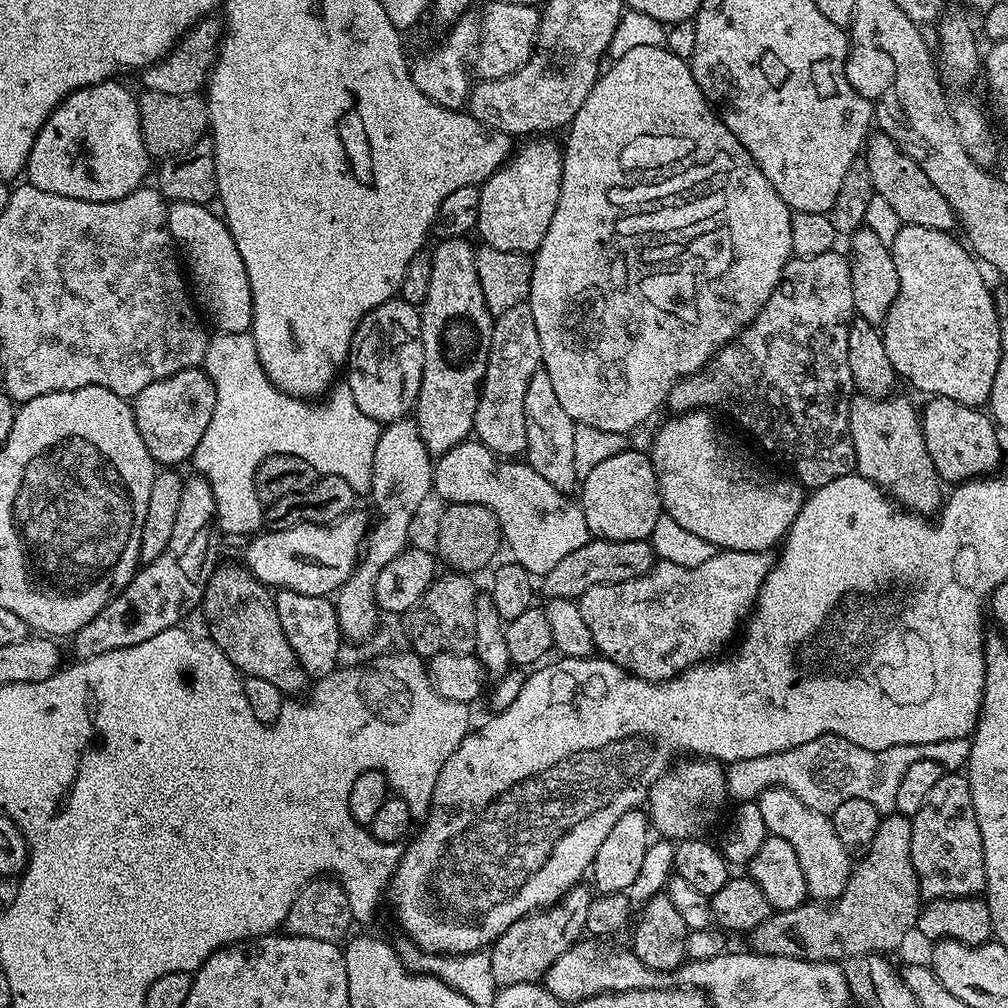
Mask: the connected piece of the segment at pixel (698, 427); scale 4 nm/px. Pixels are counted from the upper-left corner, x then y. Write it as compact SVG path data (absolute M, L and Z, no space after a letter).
M704 410L673 415L673 420L666 421L652 440L650 455L663 511L683 529L710 542L716 550L766 552L775 549L798 518L806 499L805 489L787 475L767 476L758 465L752 464L747 450L739 448L708 416L711 415Z

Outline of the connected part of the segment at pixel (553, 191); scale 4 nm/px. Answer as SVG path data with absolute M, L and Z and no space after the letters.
M532 138L521 144L489 180L479 185L475 231L480 232L483 243L498 250L535 254L542 246L542 238L546 238L546 230L550 230L554 210L558 210L564 153L552 138Z

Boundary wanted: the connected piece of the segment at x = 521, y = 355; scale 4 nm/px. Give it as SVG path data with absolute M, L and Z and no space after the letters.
M525 302L495 317L488 365L474 414L474 436L501 458L519 457L527 449L524 413L526 386L530 386L530 378L541 368L538 326L534 326L531 306Z

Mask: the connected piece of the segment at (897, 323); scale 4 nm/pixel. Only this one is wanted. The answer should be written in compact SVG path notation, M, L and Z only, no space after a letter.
M900 225L890 243L894 266L898 266L898 296L882 325L884 345L890 366L894 366L901 381L909 380L918 391L929 392L929 397L956 400L959 404L980 408L994 396L992 387L1000 365L1002 317L994 292L988 289L980 273L977 257L952 235L951 231L934 230L930 226Z

